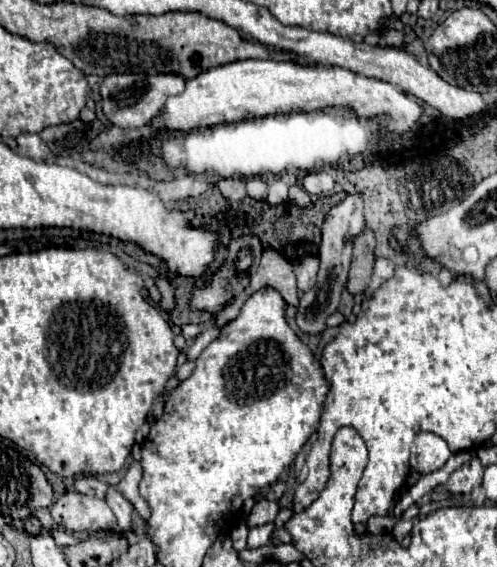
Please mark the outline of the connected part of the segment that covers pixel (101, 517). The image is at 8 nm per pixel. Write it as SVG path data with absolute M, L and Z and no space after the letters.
M65 492L51 508L55 524L77 532L109 530L115 524L115 516L105 500L85 494Z

